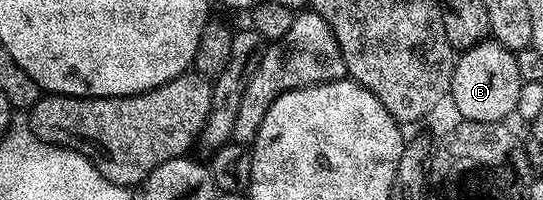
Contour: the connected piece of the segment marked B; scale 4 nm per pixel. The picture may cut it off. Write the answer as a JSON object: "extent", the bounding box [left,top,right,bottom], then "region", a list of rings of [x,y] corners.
{"extent":[449,38,523,124],"region":[[[488,38],[458,53],[449,100],[450,103],[455,103],[455,108],[463,120],[498,124],[506,121],[506,116],[515,116],[517,97],[521,95],[523,84],[516,53],[511,52],[503,44],[498,44],[493,38]]]}

